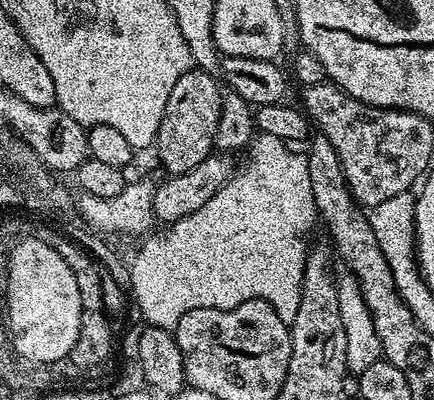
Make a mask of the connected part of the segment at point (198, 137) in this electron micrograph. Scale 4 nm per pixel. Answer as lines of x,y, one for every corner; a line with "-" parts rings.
193,67
174,83
154,142
156,157
165,174
185,173
212,156
223,106
221,82
203,69

